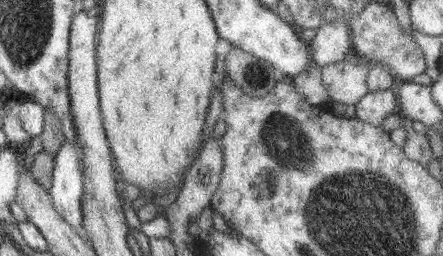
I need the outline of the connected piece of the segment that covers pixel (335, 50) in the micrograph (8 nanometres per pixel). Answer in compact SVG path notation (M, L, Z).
M335 18L332 22L321 24L316 36L310 42L313 60L319 67L335 61L345 61L349 48L354 52L350 36L347 21L339 23Z

